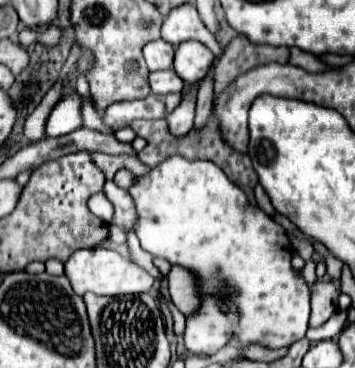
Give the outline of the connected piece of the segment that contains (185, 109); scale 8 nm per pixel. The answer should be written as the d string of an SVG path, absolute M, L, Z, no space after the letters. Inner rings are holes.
M188 95L182 99L182 103L166 117L168 121L168 131L172 137L184 137L190 133L194 125L194 105L196 95Z

